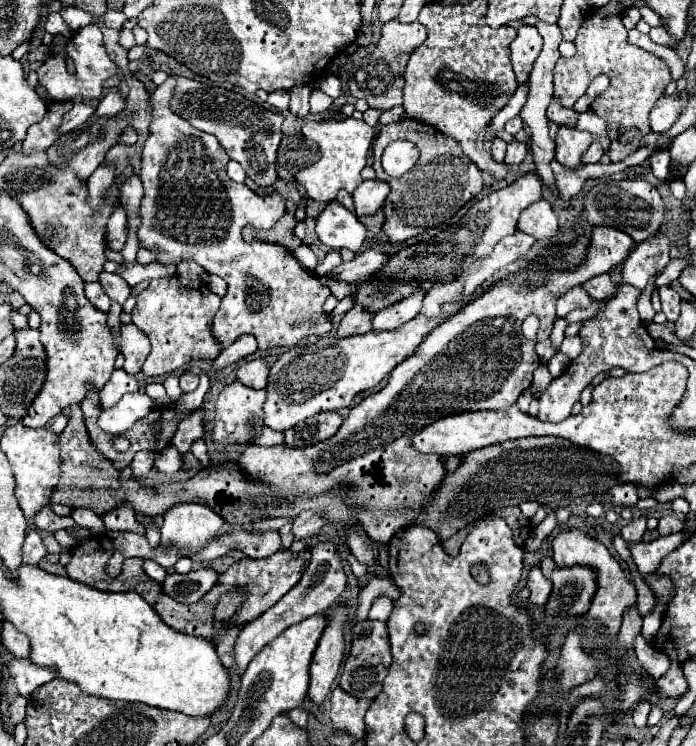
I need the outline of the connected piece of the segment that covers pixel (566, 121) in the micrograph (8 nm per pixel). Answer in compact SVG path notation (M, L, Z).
M552 101L550 103L550 107L548 107L548 119L554 123L554 125L558 125L558 127L576 127L576 123L578 123L578 113L574 111L574 109L566 109L566 107L562 107L562 105L558 105L556 101Z

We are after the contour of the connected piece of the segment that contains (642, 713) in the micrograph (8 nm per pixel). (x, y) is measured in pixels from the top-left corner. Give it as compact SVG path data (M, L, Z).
M644 701L644 703L640 703L640 705L634 709L634 715L632 715L632 719L634 719L634 727L638 727L638 729L646 727L648 713L650 713L650 705L648 705L646 701Z

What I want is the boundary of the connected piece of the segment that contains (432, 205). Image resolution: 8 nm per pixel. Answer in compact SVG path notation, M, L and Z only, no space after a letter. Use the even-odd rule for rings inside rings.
M402 119L400 123L382 127L374 143L374 165L372 167L376 169L376 175L392 187L384 203L384 213L386 213L384 233L390 237L392 243L412 239L430 227L446 223L448 219L456 215L458 209L462 209L472 197L476 197L484 185L482 171L476 165L472 165L472 161L468 161L464 153L460 153L460 145L456 145L452 137L444 137L440 131L420 121L414 121L414 119ZM398 139L416 143L420 155L418 155L416 165L410 171L406 171L402 177L390 177L388 173L384 173L380 157L384 149L388 147L388 143L398 141Z

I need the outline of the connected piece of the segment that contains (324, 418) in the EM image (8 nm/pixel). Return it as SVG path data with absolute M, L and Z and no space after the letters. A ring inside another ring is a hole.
M336 411L318 413L316 417L308 417L308 421L300 421L300 425L284 431L284 443L288 447L308 447L316 445L324 439L330 439L342 425L342 417Z

